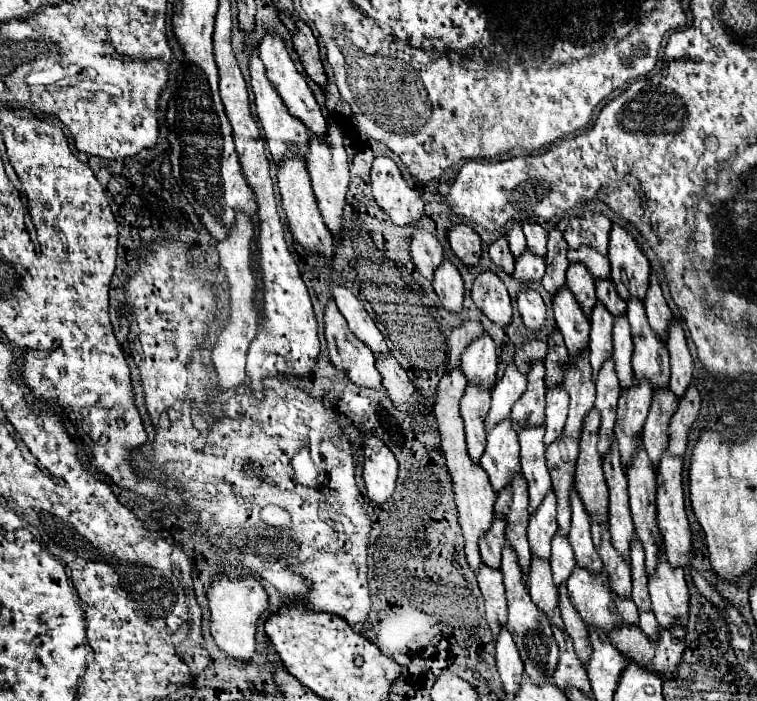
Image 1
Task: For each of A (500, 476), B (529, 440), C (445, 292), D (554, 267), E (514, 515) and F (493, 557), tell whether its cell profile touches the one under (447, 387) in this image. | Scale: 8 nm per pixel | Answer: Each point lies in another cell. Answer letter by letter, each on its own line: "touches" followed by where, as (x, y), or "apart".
A: touches (488, 478)
B: apart
C: apart
D: apart
E: touches (493, 505)
F: touches (482, 539)

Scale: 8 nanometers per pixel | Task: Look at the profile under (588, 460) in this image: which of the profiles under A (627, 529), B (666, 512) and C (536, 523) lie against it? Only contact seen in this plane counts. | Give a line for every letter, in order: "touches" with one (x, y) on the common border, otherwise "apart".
A: touches (607, 488)
B: apart
C: apart

